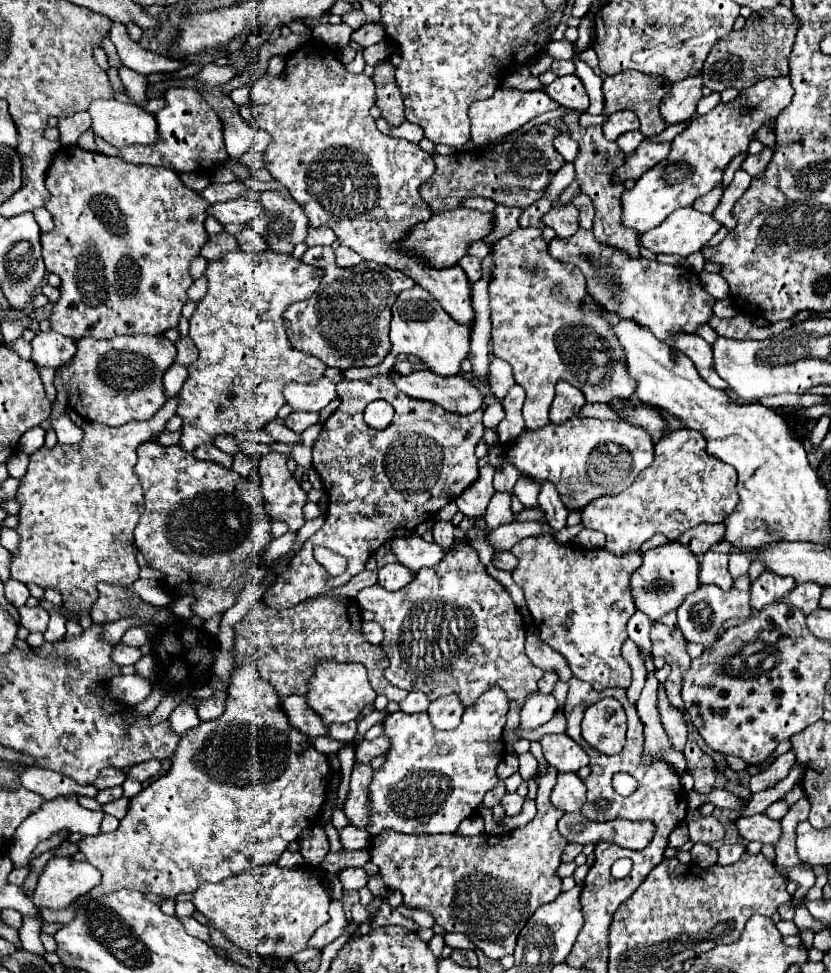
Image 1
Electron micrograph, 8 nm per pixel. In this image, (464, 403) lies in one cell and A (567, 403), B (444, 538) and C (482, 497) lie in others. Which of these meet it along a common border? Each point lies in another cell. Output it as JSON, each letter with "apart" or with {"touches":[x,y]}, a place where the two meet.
{"A":"apart","B":"apart","C":"apart"}

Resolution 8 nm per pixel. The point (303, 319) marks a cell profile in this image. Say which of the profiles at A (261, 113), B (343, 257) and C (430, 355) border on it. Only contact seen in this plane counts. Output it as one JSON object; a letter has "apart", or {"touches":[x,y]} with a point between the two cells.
{"A":{"touches":[391,268]},"B":{"touches":[342,266]},"C":{"touches":[390,316]}}

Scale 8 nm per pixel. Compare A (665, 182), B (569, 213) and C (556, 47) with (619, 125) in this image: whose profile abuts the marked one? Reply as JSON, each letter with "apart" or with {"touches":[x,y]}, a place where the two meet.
{"A":"apart","B":"apart","C":"apart"}

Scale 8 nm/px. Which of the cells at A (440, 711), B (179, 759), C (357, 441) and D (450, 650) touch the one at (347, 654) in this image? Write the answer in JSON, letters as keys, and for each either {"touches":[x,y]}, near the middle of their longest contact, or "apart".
{"A":"apart","B":{"touches":[260,676]},"C":{"touches":[292,606]},"D":{"touches":[386,668]}}

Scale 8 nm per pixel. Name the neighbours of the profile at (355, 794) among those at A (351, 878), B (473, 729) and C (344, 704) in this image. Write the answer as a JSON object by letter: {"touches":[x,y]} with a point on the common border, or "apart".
{"A":"apart","B":{"touches":[369,801]},"C":"apart"}

